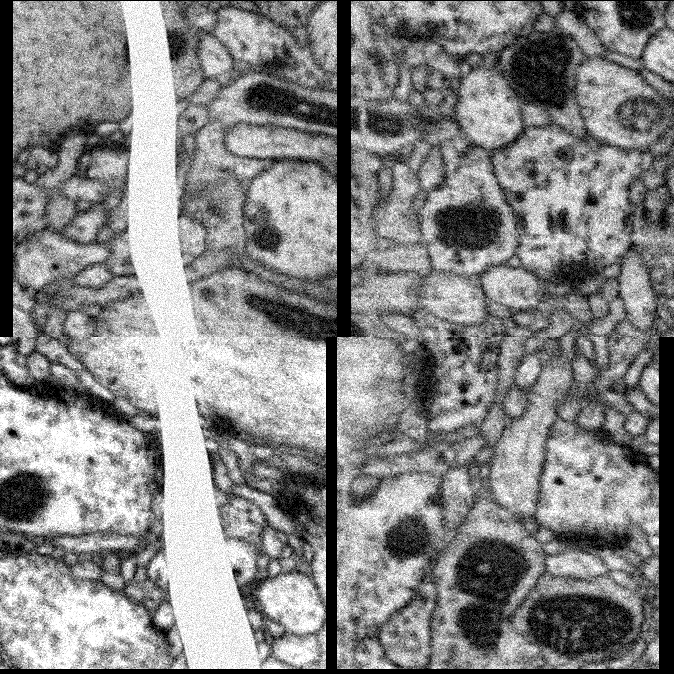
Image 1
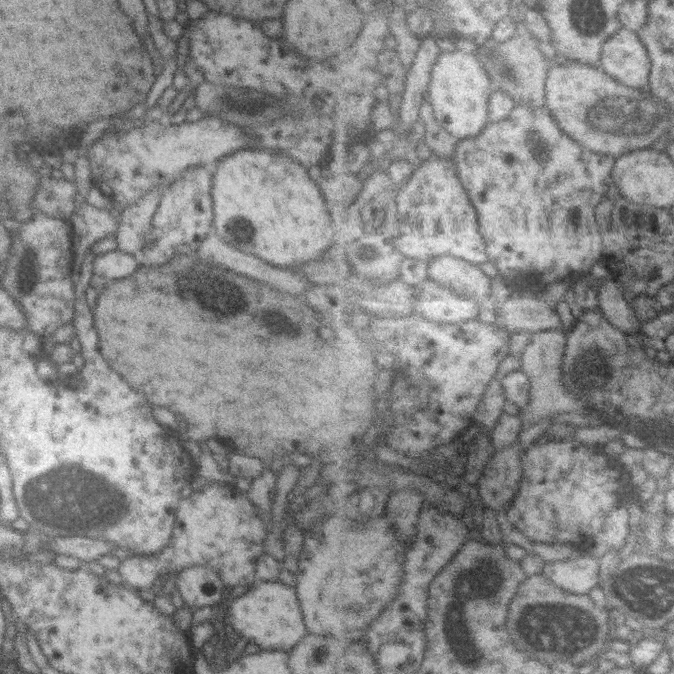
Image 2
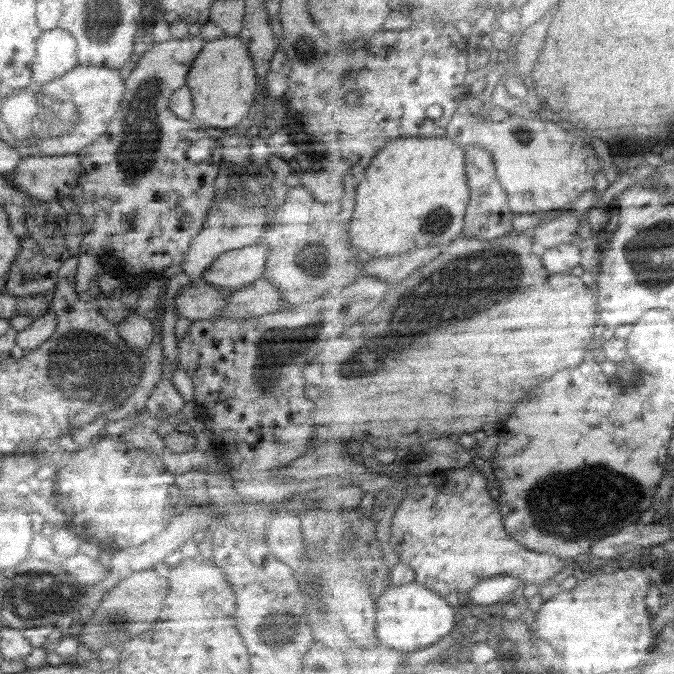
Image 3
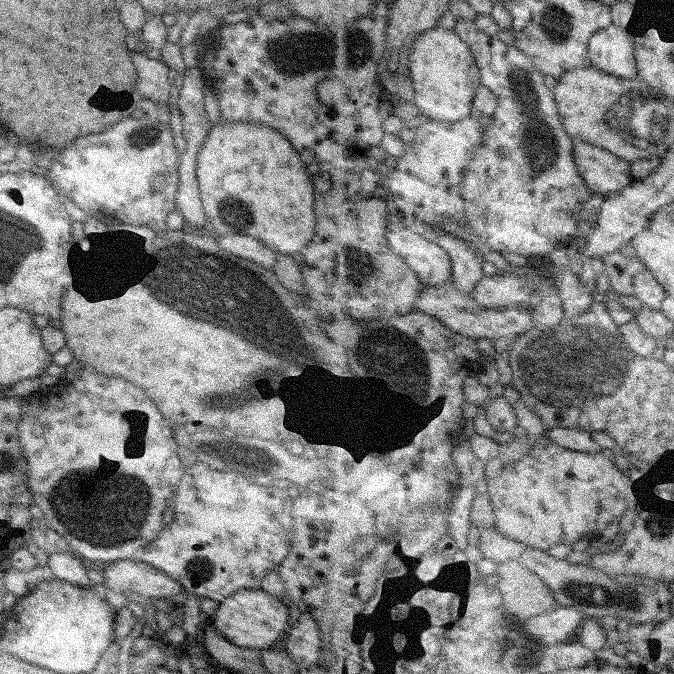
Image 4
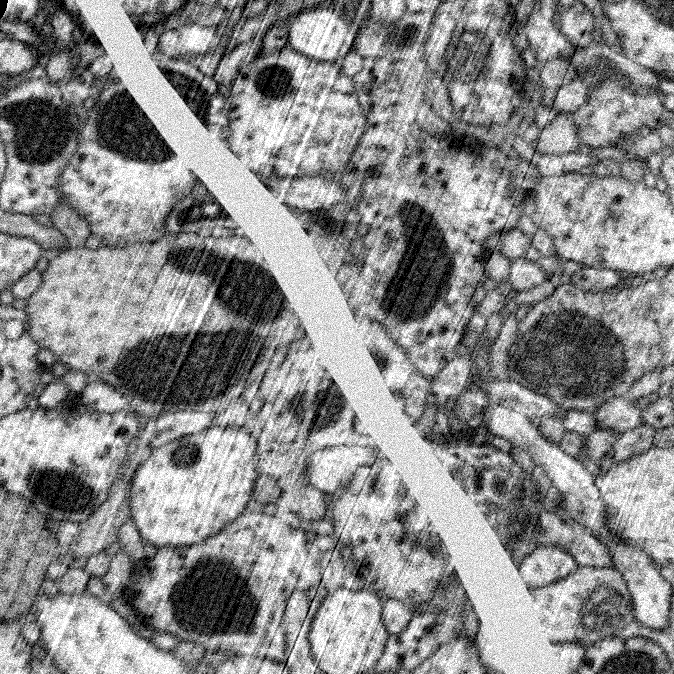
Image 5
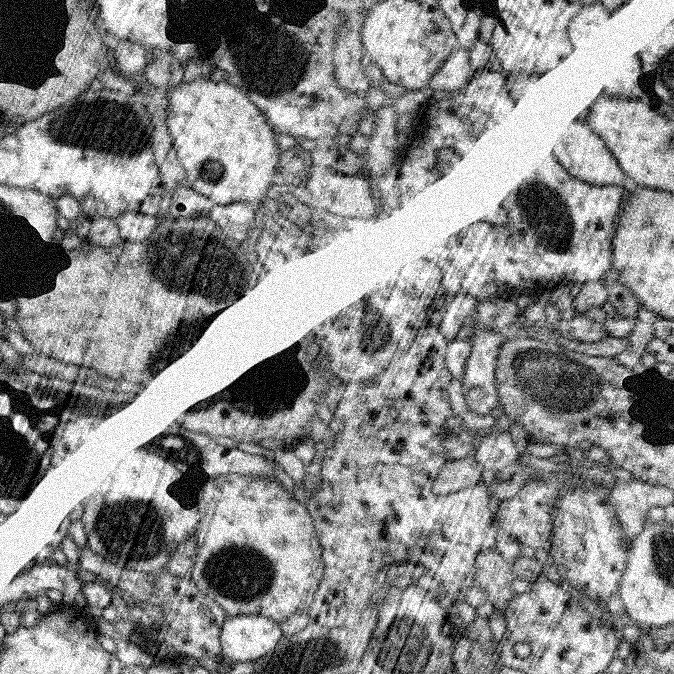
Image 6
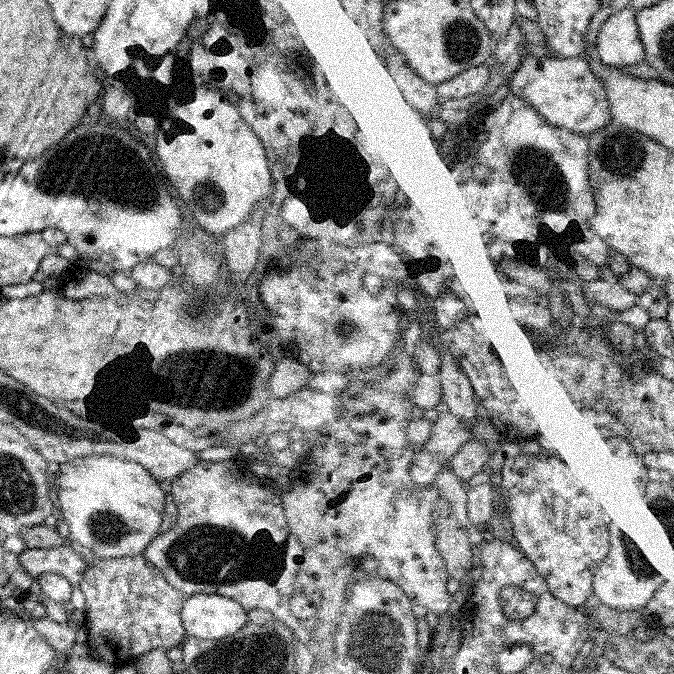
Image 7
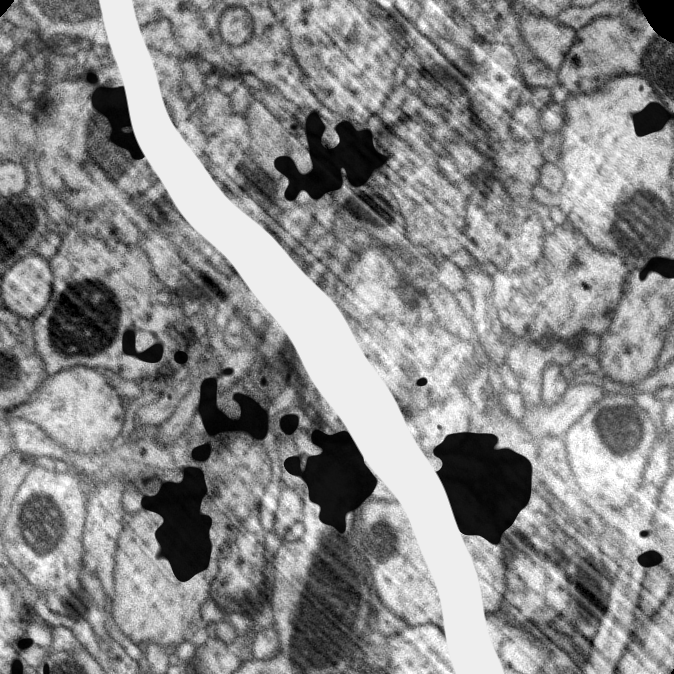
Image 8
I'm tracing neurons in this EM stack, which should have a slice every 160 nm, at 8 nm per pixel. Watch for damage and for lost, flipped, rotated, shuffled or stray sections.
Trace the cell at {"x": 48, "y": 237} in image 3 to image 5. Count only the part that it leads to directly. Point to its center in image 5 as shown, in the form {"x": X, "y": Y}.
{"x": 632, "y": 444}

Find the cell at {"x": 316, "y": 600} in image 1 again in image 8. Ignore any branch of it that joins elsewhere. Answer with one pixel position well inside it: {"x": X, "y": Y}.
{"x": 24, "y": 289}

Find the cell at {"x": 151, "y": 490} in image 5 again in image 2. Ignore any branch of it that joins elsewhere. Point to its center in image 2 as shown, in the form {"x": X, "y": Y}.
{"x": 263, "y": 203}

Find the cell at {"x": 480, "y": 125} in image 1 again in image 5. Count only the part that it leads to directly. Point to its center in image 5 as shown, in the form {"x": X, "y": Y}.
{"x": 348, "y": 635}

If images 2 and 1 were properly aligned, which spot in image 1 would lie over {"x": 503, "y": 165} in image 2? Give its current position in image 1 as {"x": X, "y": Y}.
{"x": 530, "y": 163}

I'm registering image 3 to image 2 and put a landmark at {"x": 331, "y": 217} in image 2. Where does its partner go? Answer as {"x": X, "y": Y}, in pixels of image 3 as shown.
{"x": 342, "y": 217}

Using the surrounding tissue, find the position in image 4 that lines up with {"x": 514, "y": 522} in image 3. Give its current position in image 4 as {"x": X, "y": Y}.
{"x": 159, "y": 522}

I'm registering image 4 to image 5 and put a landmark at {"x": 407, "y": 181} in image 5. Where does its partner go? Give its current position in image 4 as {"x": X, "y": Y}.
{"x": 357, "y": 491}

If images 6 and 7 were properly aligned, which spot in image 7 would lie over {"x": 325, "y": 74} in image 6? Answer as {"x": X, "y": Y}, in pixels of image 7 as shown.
{"x": 320, "y": 103}

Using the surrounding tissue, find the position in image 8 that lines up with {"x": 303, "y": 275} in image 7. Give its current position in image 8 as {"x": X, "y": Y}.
{"x": 404, "y": 382}

